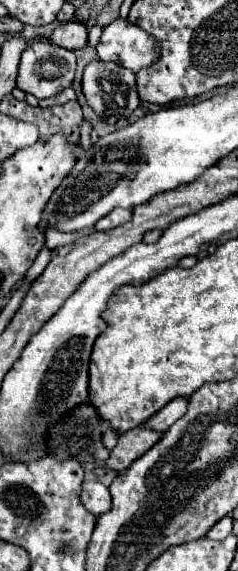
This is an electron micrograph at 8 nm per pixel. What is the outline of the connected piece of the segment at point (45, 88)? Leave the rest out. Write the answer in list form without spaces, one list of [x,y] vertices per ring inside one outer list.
[[[31,40],[31,44],[23,50],[21,64],[17,70],[17,88],[21,88],[25,94],[33,94],[37,100],[51,98],[59,94],[61,90],[69,88],[75,74],[75,54],[71,50],[53,46],[49,40]]]

